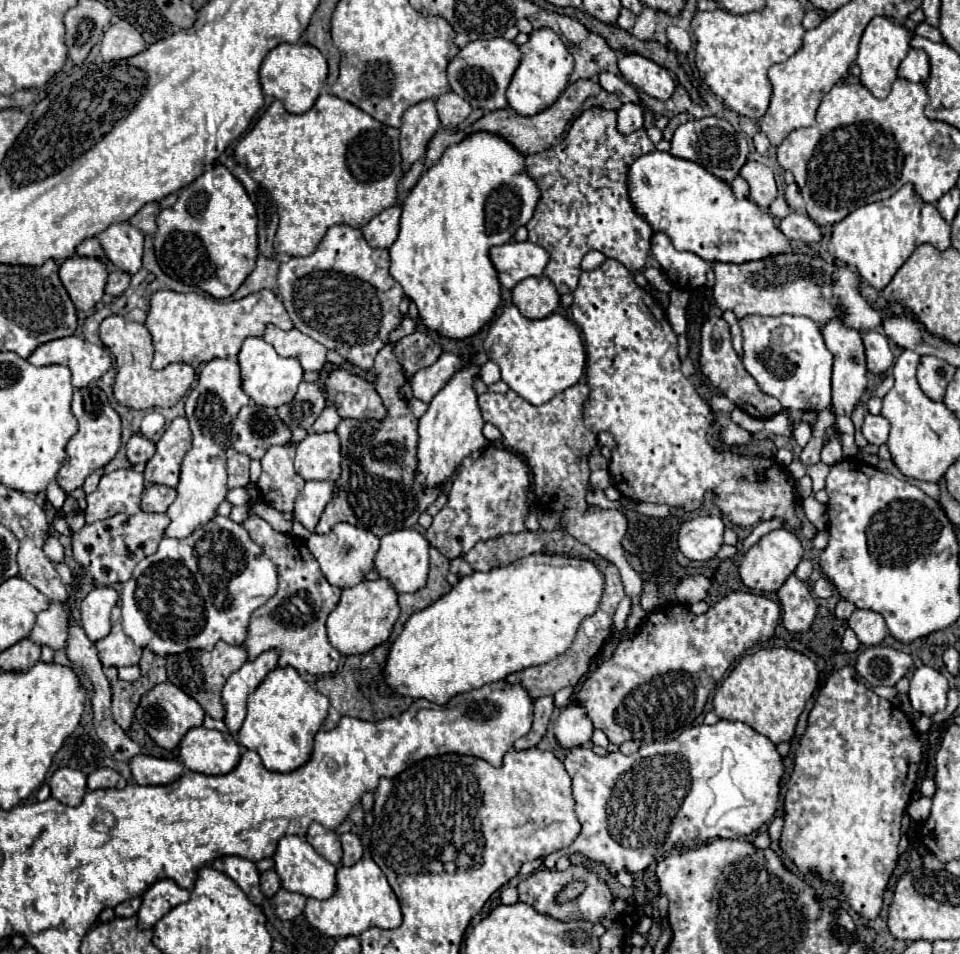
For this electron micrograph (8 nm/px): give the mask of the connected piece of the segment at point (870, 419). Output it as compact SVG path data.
M867 414L865 416L865 422L861 426L861 432L865 436L865 440L869 444L875 444L875 446L881 446L887 442L887 436L889 436L889 422L883 418L883 416L871 416Z

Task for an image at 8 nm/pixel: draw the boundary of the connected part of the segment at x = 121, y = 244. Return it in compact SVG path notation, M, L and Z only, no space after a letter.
M117 222L117 224L111 224L97 238L99 238L107 258L119 270L123 270L127 274L135 274L141 268L145 234L139 228L131 226L129 222Z

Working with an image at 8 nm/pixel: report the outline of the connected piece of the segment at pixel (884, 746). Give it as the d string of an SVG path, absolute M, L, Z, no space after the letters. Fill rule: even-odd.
M853 668L833 672L809 712L807 730L799 740L787 780L783 800L785 824L779 848L803 874L813 874L823 882L841 882L841 892L853 912L865 920L875 920L883 906L883 892L897 864L901 818L915 788L921 742L903 712L889 700L873 694L867 686L855 682L853 674Z

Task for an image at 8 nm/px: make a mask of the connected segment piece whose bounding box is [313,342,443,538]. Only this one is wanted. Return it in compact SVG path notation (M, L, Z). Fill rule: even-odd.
M385 344L375 358L375 390L383 400L387 416L383 420L375 418L343 418L337 426L337 434L341 438L341 454L343 454L343 472L335 482L333 500L327 504L321 514L319 524L313 534L327 534L331 526L337 522L361 524L363 528L375 532L377 536L385 536L395 530L413 528L419 516L443 494L441 488L423 488L417 482L417 418L409 410L409 402L399 394L401 388L409 382L399 366L399 360L393 352L395 344Z

